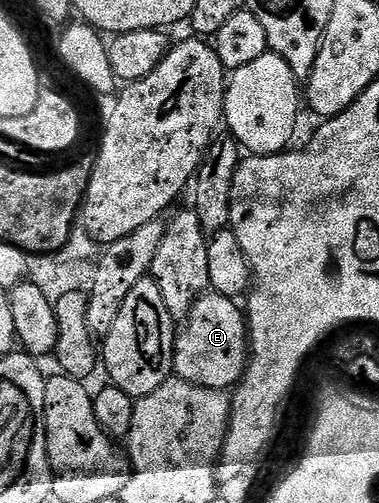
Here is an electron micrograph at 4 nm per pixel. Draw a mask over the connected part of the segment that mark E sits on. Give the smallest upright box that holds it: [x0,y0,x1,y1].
[172,292,250,390]

